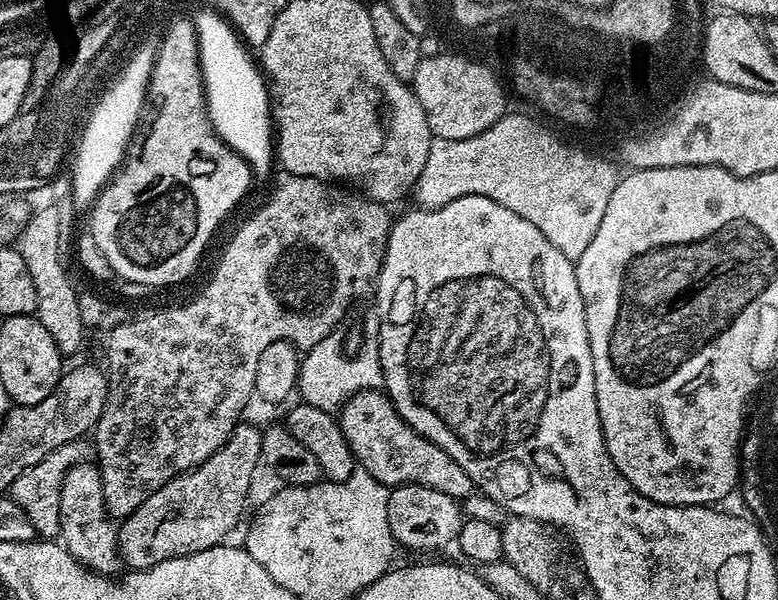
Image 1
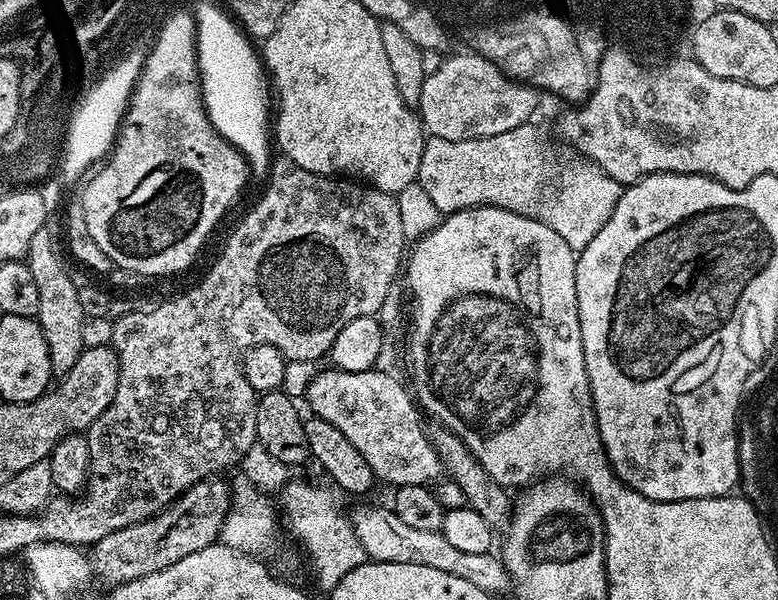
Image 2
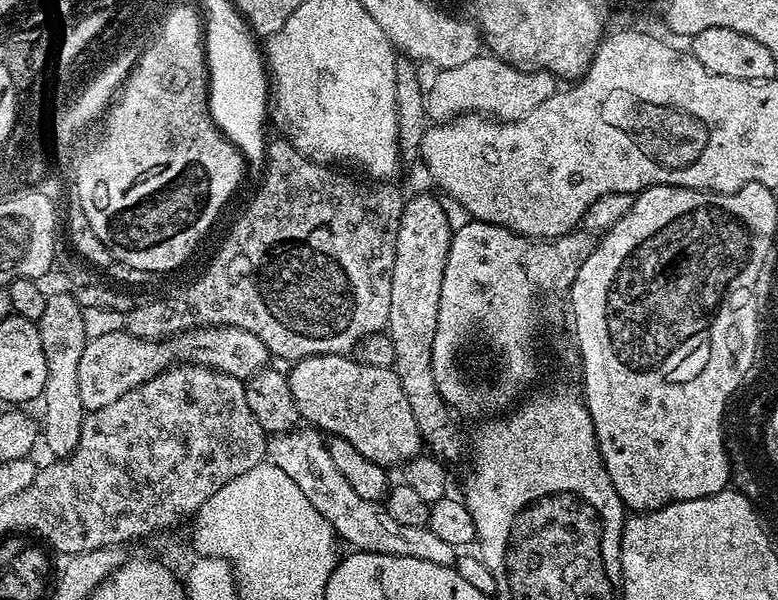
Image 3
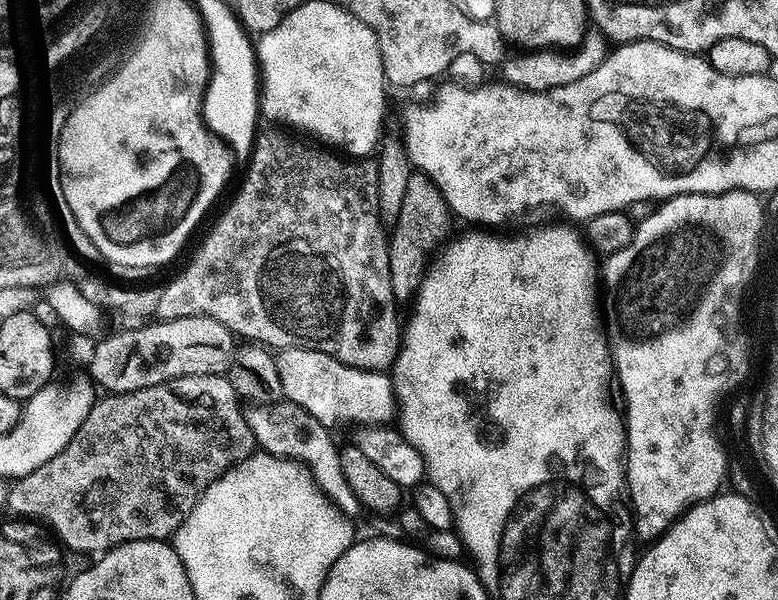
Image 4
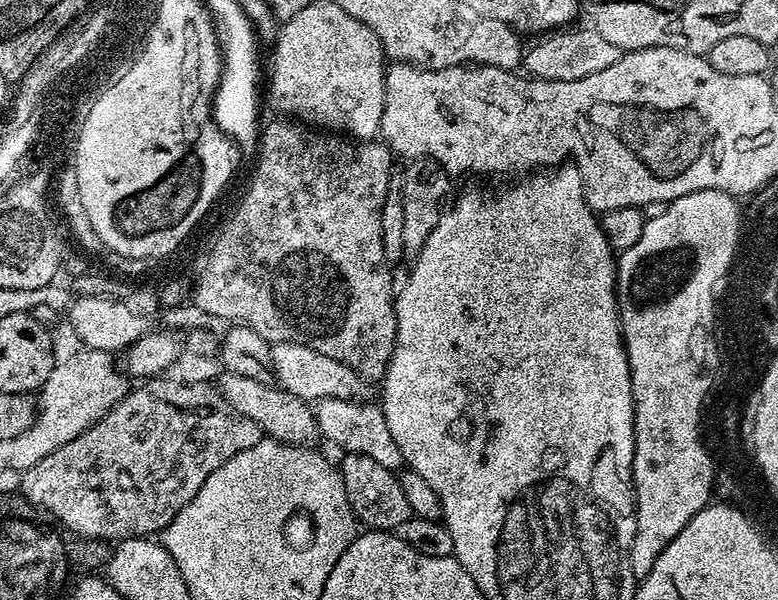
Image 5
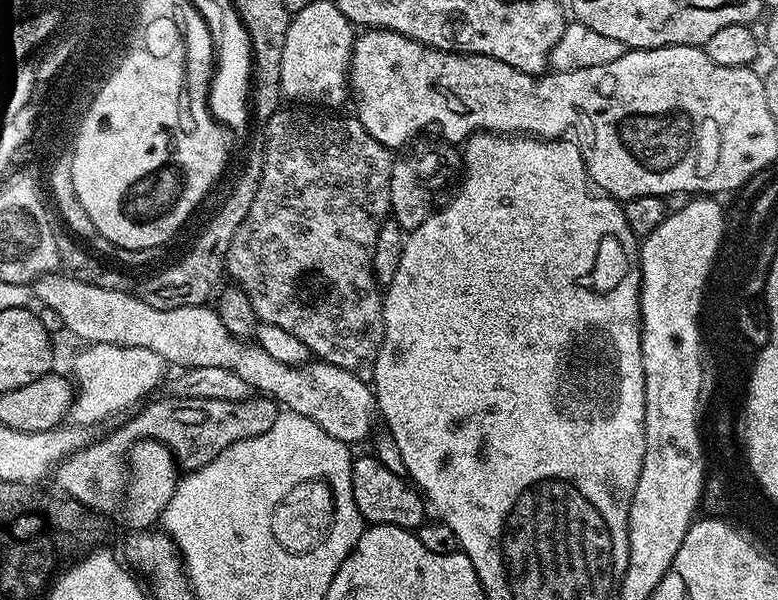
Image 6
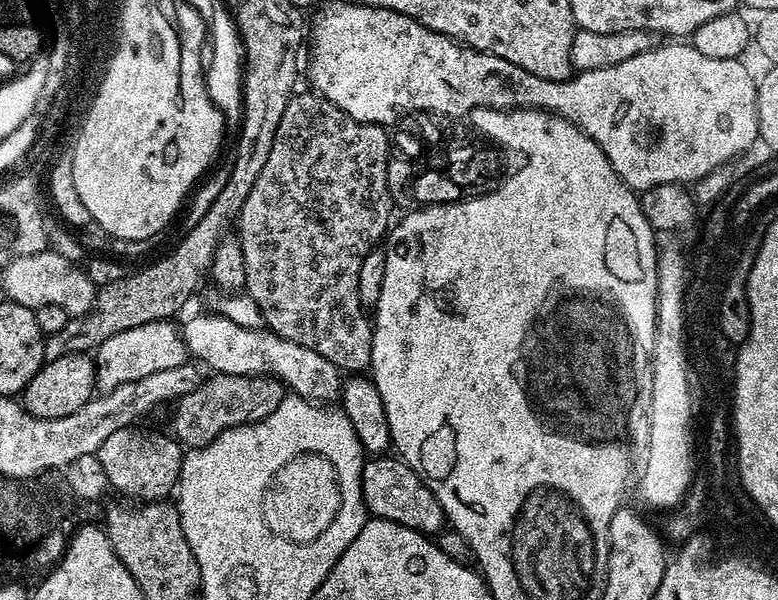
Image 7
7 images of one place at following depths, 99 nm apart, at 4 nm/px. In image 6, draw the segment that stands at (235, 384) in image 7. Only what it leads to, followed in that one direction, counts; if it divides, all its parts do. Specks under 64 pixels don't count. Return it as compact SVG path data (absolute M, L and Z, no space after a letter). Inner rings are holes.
M165 394L161 400L156 399L149 399L143 407L136 410L141 412L133 411L133 416L125 424L118 425L109 436L104 436L101 440L93 439L60 461L54 469L55 491L67 499L77 500L97 513L111 513L111 508L117 507L118 497L125 490L128 453L140 440L157 440L172 451L181 469L195 470L214 462L214 458L218 458L218 454L226 450L226 446L258 438L258 434L266 434L266 430L274 426L278 415L278 405L271 398L192 400L188 396Z

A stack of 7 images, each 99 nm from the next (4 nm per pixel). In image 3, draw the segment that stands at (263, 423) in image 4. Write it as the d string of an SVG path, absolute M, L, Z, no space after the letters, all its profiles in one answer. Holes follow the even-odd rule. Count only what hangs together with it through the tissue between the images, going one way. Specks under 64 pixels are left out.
M297 426L290 432L277 432L266 440L267 463L278 466L298 485L298 490L310 498L310 506L330 522L337 537L344 540L355 551L373 552L374 554L398 554L406 558L422 558L422 562L438 562L438 566L452 566L457 562L457 549L434 535L434 530L422 526L402 526L402 522L394 522L390 518L387 507L375 500L361 498L354 494L350 482L342 478L342 474L330 459L325 437L311 426Z

